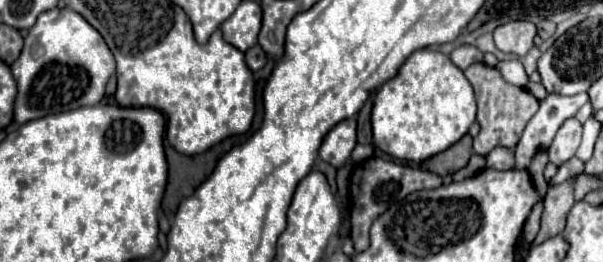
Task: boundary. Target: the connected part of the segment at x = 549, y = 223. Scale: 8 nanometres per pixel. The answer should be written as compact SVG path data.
M568 179L560 185L552 185L544 199L544 213L542 213L542 227L534 239L534 245L556 237L562 233L566 223L568 211L574 207L574 179Z

